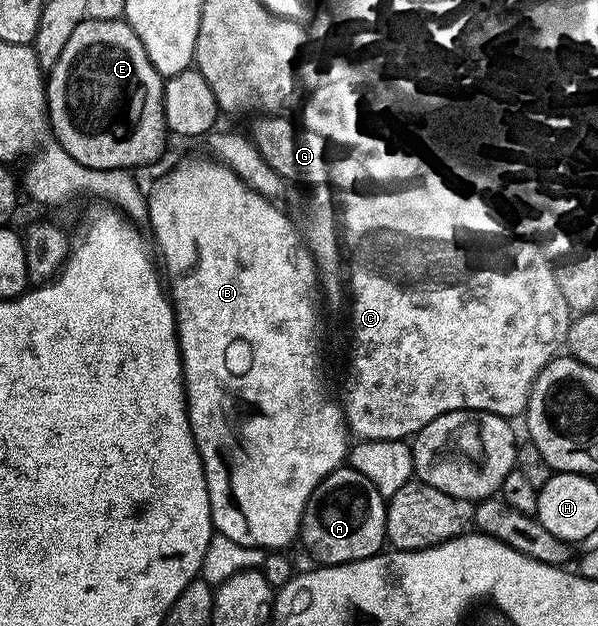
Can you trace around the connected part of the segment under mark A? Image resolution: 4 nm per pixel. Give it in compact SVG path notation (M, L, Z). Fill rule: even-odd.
M342 465L327 477L323 477L323 481L319 481L319 485L306 501L305 512L301 518L300 546L305 546L317 558L316 562L321 565L350 563L378 554L387 543L385 538L386 506L386 496L381 495L379 489L375 489L375 485L371 485L371 481L363 477L363 473L359 473L351 466Z

